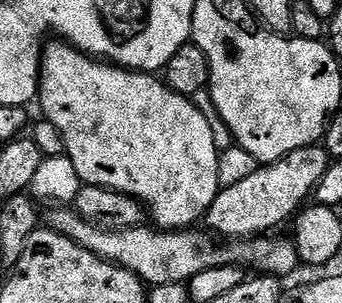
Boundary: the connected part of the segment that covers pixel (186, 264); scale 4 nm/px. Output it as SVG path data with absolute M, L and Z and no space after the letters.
M58 207L48 221L49 228L55 233L63 233L80 247L92 251L104 261L132 271L147 286L164 283L189 283L200 271L211 265L219 264L218 253L201 237L198 231L171 231L157 227L137 229L99 229L90 221L74 212L70 207Z

